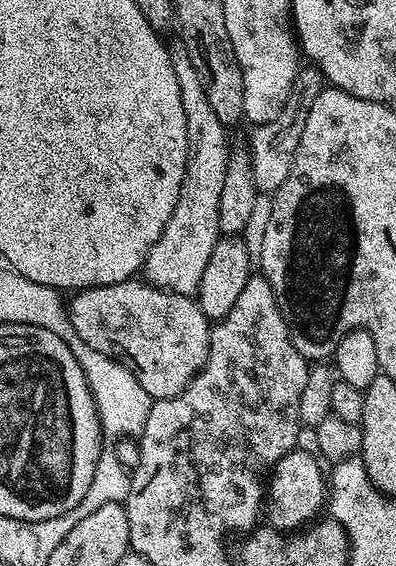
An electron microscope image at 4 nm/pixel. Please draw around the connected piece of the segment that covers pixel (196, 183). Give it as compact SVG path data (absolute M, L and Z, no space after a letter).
M181 42L171 43L169 49L172 70L176 70L176 86L180 86L180 106L184 106L186 137L190 146L180 186L180 198L176 198L176 210L172 210L168 226L164 226L156 246L152 246L148 254L144 276L157 288L193 297L200 286L200 278L204 278L204 266L208 266L212 246L216 246L220 235L220 194L224 187L224 170L228 170L232 144L226 141L227 125L216 118L216 110L212 110L208 102L208 94L204 94L204 82L200 82L200 74L196 66L192 66L188 50Z

